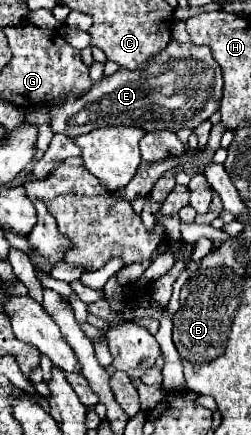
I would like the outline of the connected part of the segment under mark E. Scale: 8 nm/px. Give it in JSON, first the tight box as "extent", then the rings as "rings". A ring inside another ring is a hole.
{"extent":[49,41,223,137],"rings":[[[171,41],[157,57],[151,57],[143,69],[119,69],[111,77],[95,81],[89,93],[81,97],[65,97],[61,105],[53,105],[49,111],[49,125],[53,133],[67,131],[69,137],[85,135],[103,125],[131,125],[145,131],[181,127],[195,129],[207,121],[221,103],[223,75],[221,67],[211,55],[207,45],[193,45],[191,41]]]}

